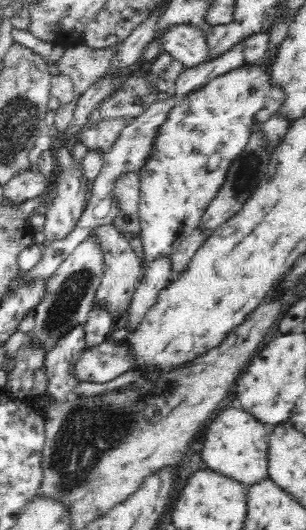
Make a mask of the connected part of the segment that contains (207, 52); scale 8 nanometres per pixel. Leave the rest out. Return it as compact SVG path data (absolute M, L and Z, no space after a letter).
M173 25L158 41L161 49L183 63L186 69L200 66L211 59L211 49L205 31L193 25Z

